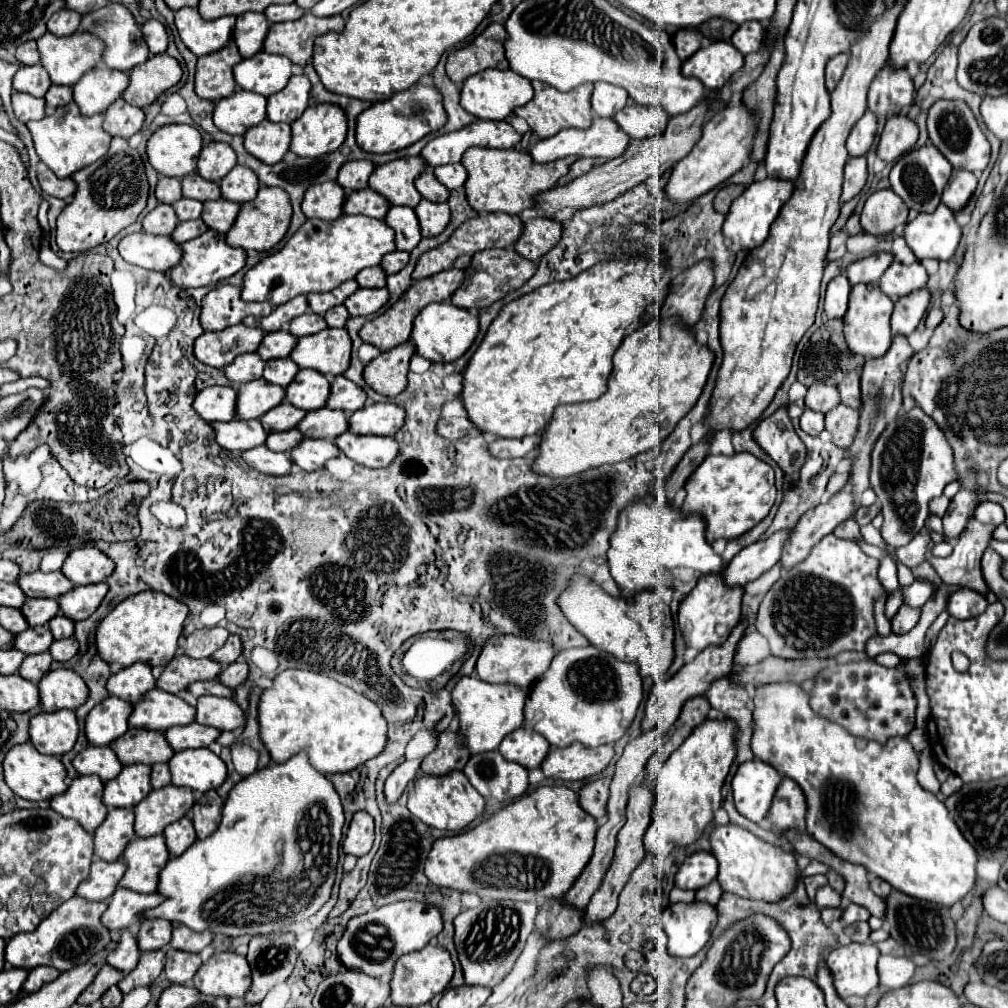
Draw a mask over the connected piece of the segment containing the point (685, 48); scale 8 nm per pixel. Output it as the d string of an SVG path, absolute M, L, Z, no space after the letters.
M677 30L675 36L673 36L673 44L675 44L675 50L677 50L677 56L681 60L687 60L691 54L695 54L699 48L701 48L701 32L695 32L695 30Z

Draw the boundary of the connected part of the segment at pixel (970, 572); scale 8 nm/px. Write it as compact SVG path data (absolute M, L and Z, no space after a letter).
M973 520L961 532L951 556L947 558L929 556L927 560L933 564L933 568L937 570L937 574L945 584L965 586L975 592L987 594L989 588L981 574L981 556L993 538L993 530L995 525Z

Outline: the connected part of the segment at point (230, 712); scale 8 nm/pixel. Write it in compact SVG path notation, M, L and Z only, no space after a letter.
M201 696L197 702L197 722L219 730L237 730L245 726L247 718L241 706L231 698Z

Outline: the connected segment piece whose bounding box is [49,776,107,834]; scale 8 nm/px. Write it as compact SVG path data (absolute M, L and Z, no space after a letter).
M79 776L73 780L65 794L55 796L53 802L49 804L63 818L77 820L89 834L93 834L107 816L107 806L103 804L101 796L103 796L101 778Z

